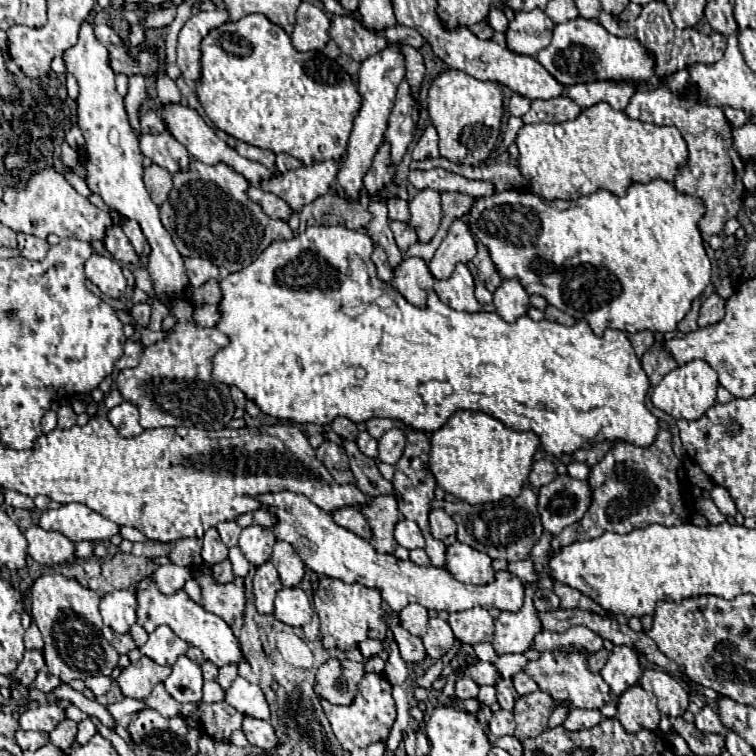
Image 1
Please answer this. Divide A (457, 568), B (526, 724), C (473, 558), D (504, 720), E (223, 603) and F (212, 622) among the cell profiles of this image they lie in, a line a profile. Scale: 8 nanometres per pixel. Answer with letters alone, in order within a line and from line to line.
A C
B
D
E
F

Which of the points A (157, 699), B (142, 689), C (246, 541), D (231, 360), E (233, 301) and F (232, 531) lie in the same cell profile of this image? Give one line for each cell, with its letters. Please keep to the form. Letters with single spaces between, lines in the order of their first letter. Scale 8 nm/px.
A
B
C
D E
F

